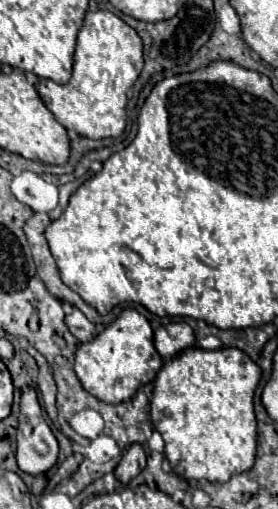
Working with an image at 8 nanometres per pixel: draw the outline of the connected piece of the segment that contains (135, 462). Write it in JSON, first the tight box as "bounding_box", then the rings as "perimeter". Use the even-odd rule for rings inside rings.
{"bounding_box":[114,443,146,485],"perimeter":[[[132,443],[132,445],[128,447],[128,451],[122,455],[122,461],[118,463],[114,475],[116,475],[116,479],[118,479],[120,483],[126,485],[126,483],[128,483],[130,479],[134,479],[144,467],[146,467],[146,453],[144,453],[142,445]]]}

